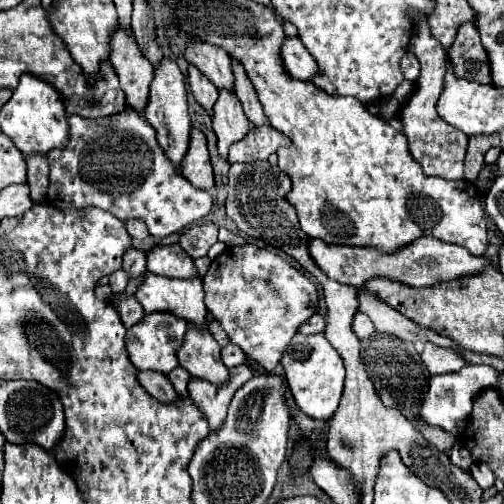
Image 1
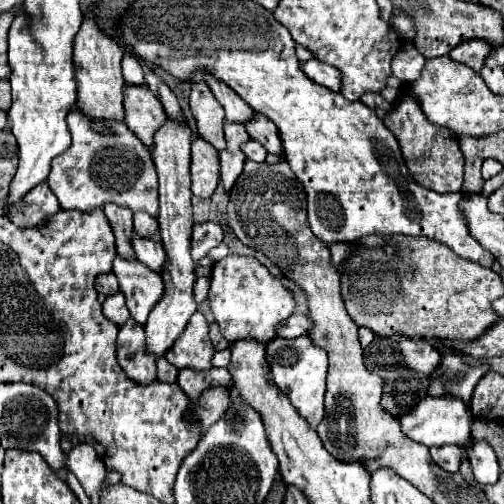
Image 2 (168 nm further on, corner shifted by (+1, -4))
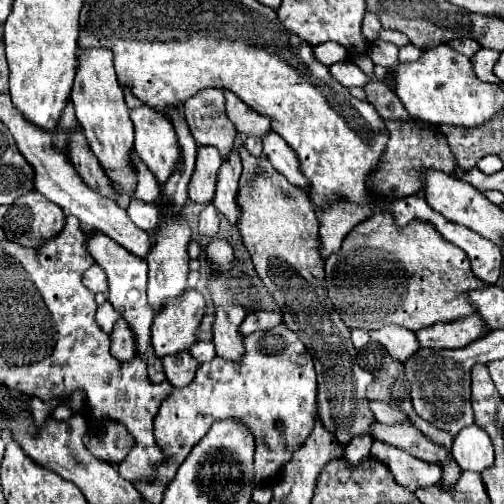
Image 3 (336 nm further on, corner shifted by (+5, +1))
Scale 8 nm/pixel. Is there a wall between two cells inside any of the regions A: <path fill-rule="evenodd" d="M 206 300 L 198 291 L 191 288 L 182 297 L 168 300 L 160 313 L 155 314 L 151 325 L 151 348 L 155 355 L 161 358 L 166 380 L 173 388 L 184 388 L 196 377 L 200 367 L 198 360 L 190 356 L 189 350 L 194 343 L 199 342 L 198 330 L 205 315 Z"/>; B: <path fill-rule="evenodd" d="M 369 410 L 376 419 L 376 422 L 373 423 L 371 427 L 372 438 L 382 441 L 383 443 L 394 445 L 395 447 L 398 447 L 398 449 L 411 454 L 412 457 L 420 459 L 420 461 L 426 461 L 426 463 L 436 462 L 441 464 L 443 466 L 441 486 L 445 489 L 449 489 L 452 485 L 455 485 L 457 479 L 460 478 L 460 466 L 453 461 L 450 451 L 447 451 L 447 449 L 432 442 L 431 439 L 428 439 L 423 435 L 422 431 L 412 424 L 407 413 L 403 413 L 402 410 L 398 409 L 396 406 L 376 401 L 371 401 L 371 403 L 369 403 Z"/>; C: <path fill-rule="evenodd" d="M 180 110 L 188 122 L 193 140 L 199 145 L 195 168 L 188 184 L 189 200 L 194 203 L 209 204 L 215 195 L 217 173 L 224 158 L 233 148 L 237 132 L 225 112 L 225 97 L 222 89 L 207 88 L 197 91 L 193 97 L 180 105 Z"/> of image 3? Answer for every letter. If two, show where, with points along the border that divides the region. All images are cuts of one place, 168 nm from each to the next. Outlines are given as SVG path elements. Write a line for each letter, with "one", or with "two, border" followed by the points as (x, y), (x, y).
A: two, border (188, 352), (175, 352), (161, 358)
B: two, border (376, 422), (379, 421), (386, 424), (411, 423)
C: two, border (199, 146), (210, 144), (223, 158)

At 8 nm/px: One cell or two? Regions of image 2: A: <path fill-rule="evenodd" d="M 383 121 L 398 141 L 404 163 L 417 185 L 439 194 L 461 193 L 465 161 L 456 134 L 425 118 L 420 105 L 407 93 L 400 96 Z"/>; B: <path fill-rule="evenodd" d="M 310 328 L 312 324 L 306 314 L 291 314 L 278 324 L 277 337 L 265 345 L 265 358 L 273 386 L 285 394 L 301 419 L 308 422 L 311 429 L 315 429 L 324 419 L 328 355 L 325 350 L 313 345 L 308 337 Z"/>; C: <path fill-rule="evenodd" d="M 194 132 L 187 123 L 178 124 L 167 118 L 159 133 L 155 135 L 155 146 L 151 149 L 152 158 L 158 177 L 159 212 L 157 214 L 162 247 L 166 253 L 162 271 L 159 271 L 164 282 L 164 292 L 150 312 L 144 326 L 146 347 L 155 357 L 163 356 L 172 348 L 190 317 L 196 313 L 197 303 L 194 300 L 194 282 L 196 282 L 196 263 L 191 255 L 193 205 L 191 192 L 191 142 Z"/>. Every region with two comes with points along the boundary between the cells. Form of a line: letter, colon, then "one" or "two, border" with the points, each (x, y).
A: one
B: two, border (307, 335), (292, 337), (277, 337)
C: one

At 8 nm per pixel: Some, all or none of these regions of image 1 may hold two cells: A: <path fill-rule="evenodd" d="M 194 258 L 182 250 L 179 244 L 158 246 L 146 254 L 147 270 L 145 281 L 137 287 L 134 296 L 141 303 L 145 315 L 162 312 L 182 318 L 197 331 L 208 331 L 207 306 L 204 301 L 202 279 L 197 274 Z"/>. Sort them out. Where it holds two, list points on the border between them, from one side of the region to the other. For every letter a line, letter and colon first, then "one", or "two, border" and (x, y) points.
A: two, border (149, 273), (152, 272), (170, 278), (199, 279)

